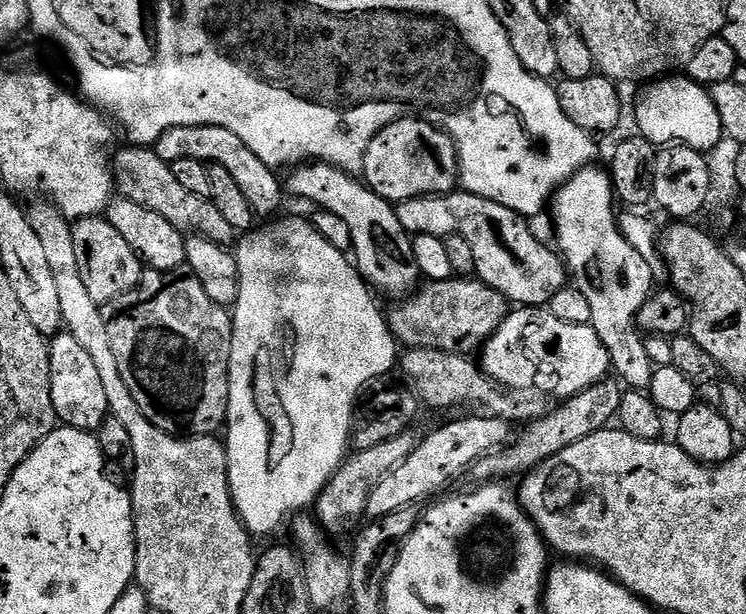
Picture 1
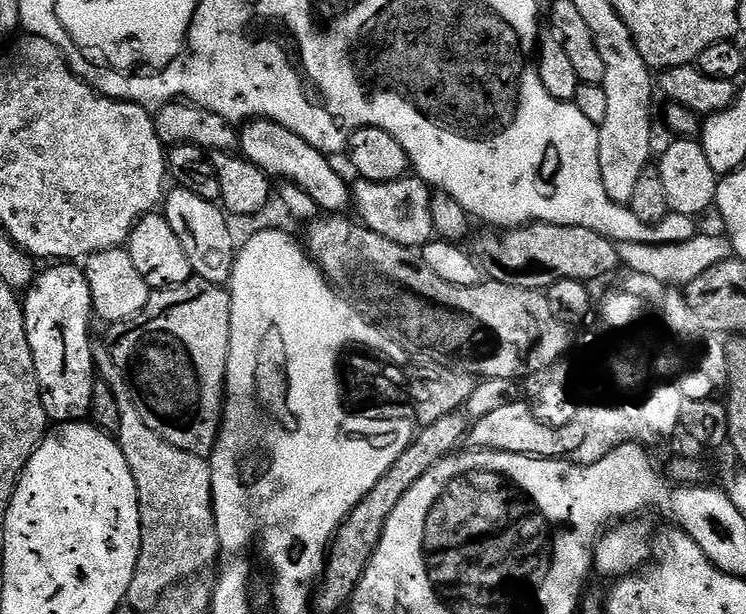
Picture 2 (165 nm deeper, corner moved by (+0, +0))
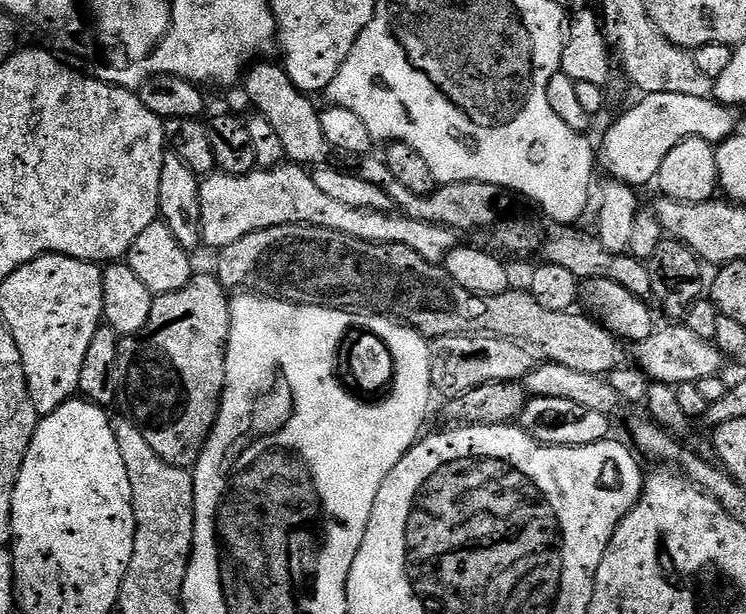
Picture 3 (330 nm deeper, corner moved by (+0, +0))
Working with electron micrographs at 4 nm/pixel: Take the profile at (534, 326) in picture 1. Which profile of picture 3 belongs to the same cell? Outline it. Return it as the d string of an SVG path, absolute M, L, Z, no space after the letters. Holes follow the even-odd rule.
M668 326L672 328L657 327L655 331L652 331L650 336L644 341L638 341L631 349L630 356L634 361L635 367L641 370L649 379L649 381L657 384L696 384L702 378L710 378L711 376L719 376L725 370L726 357L720 352L720 349L716 347L715 343L710 341L704 341L702 338L698 338L694 331L690 330L686 326Z

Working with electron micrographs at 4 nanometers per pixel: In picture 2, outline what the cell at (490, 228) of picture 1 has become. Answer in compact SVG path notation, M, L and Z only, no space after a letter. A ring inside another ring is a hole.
M405 174L390 182L357 179L355 183L351 189L355 215L367 228L374 230L374 234L382 234L382 238L390 238L390 242L398 242L398 246L415 249L433 239L430 214L433 189L419 175Z

